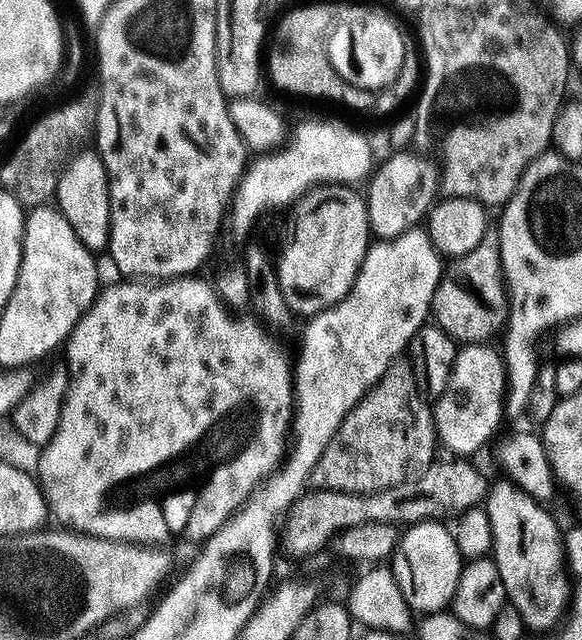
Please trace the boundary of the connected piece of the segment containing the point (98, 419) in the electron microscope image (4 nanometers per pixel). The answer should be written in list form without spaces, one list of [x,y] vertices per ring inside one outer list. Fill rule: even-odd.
[[[188,277],[188,278],[185,278],[185,279],[168,279],[168,280],[166,280],[166,281],[155,281],[155,282],[152,282],[152,283],[151,283],[151,284],[150,284],[150,285],[148,285],[148,284],[147,284],[147,283],[146,283],[146,282],[143,282],[143,281],[119,281],[119,282],[123,282],[123,283],[115,283],[115,284],[113,284],[113,285],[112,285],[112,287],[107,287],[107,286],[104,286],[104,287],[103,287],[103,288],[102,288],[102,290],[100,290],[100,293],[99,293],[99,295],[98,295],[98,297],[97,297],[97,298],[96,298],[96,299],[95,299],[95,304],[93,304],[93,305],[92,305],[92,307],[91,307],[91,308],[90,308],[90,309],[88,309],[88,311],[87,311],[87,312],[85,312],[85,313],[84,313],[84,315],[83,315],[83,316],[82,316],[82,317],[81,317],[81,321],[80,321],[80,322],[79,322],[79,324],[78,324],[78,325],[77,325],[77,326],[75,326],[75,328],[74,328],[74,329],[73,329],[73,333],[72,333],[72,334],[71,334],[71,338],[70,338],[70,339],[68,339],[68,340],[67,340],[67,342],[66,342],[66,344],[65,344],[65,352],[66,352],[66,351],[67,351],[67,363],[68,363],[68,365],[69,365],[69,366],[71,366],[71,371],[70,371],[70,370],[69,370],[69,386],[68,386],[68,388],[67,388],[67,393],[66,393],[66,396],[65,396],[65,398],[64,398],[64,401],[63,401],[63,410],[62,410],[62,411],[60,411],[60,412],[59,412],[59,428],[58,428],[58,429],[57,429],[57,433],[56,433],[56,434],[55,434],[55,436],[53,436],[53,438],[51,438],[51,441],[50,441],[50,443],[48,443],[48,444],[47,444],[47,446],[46,446],[46,447],[44,447],[44,448],[42,448],[42,451],[41,451],[41,454],[40,454],[40,455],[43,455],[43,456],[41,456],[41,457],[40,457],[40,459],[39,459],[39,471],[38,471],[38,470],[37,470],[37,475],[38,475],[38,478],[39,478],[39,479],[40,479],[40,480],[41,480],[41,486],[42,486],[42,488],[43,488],[43,490],[44,490],[44,492],[45,492],[45,494],[46,494],[46,496],[47,496],[47,502],[48,502],[48,504],[50,504],[50,506],[51,506],[51,507],[52,507],[52,508],[53,508],[53,515],[54,515],[54,518],[55,518],[55,515],[56,515],[56,517],[57,517],[57,518],[59,518],[59,519],[60,519],[60,521],[61,521],[61,522],[63,522],[63,523],[72,523],[72,525],[73,525],[73,526],[71,526],[71,527],[72,527],[72,528],[74,528],[74,530],[75,530],[75,531],[76,531],[76,532],[79,532],[79,533],[95,533],[95,532],[98,532],[98,531],[99,531],[99,530],[97,530],[97,529],[98,529],[98,527],[99,527],[99,528],[100,528],[100,527],[101,527],[101,523],[100,523],[100,520],[99,520],[99,513],[98,513],[98,510],[99,510],[99,508],[100,508],[100,503],[99,503],[99,500],[100,500],[100,496],[102,496],[102,492],[103,492],[103,491],[106,491],[106,490],[107,490],[107,487],[110,487],[110,486],[111,486],[111,484],[112,484],[112,483],[115,483],[115,482],[116,482],[116,480],[118,480],[118,479],[123,479],[123,477],[124,477],[124,476],[127,476],[127,475],[135,475],[135,471],[146,471],[146,470],[147,470],[147,468],[148,468],[148,467],[151,467],[151,466],[155,466],[155,463],[159,463],[159,462],[161,462],[161,460],[163,460],[163,459],[166,459],[166,457],[167,457],[167,455],[173,455],[173,454],[174,454],[174,453],[175,453],[175,450],[176,450],[176,449],[178,449],[178,448],[180,448],[180,446],[181,446],[181,445],[182,445],[182,443],[183,443],[183,440],[184,440],[184,438],[185,438],[185,432],[183,432],[183,423],[195,423],[195,422],[196,422],[196,423],[195,423],[195,424],[198,424],[198,423],[199,423],[199,422],[200,422],[200,419],[201,419],[201,423],[202,423],[202,425],[208,425],[208,424],[210,424],[210,423],[212,423],[212,420],[215,420],[215,418],[217,418],[217,416],[219,416],[219,415],[222,415],[222,414],[223,414],[223,411],[227,411],[227,410],[229,410],[229,408],[230,408],[230,407],[232,407],[232,405],[234,405],[234,404],[235,404],[235,403],[238,403],[238,402],[239,402],[239,400],[245,400],[245,399],[247,399],[247,398],[249,398],[249,397],[253,397],[253,398],[254,398],[254,400],[256,400],[256,401],[257,401],[257,402],[258,402],[258,404],[260,404],[260,405],[262,405],[262,406],[263,406],[263,412],[265,412],[265,417],[264,417],[264,418],[263,418],[263,431],[264,431],[264,433],[265,433],[265,434],[263,434],[263,439],[269,439],[269,452],[271,452],[271,453],[275,453],[275,452],[278,452],[278,451],[279,451],[279,450],[280,450],[280,449],[283,449],[283,448],[286,448],[286,447],[287,447],[287,446],[288,446],[288,443],[289,443],[289,436],[290,436],[290,435],[291,435],[291,434],[292,434],[292,431],[293,431],[293,412],[294,412],[294,411],[295,411],[295,410],[296,410],[296,407],[297,407],[297,400],[296,400],[296,397],[295,397],[295,389],[294,389],[294,386],[293,386],[293,369],[292,369],[292,366],[291,366],[291,369],[290,369],[290,367],[289,367],[289,366],[288,366],[288,365],[287,365],[287,361],[286,361],[286,359],[285,359],[285,358],[284,358],[284,357],[283,357],[283,355],[282,355],[282,353],[281,353],[281,352],[279,352],[279,351],[278,351],[278,349],[277,349],[277,348],[275,348],[275,343],[274,343],[274,341],[273,341],[273,340],[271,340],[271,339],[270,339],[270,337],[269,337],[269,336],[267,336],[267,331],[268,331],[268,328],[267,328],[267,327],[266,327],[266,326],[264,326],[264,324],[263,324],[263,323],[262,323],[262,322],[259,322],[259,321],[256,321],[256,320],[255,320],[255,319],[254,319],[254,318],[252,318],[252,319],[253,319],[253,320],[251,320],[251,319],[239,319],[239,318],[243,318],[243,317],[236,317],[236,316],[235,316],[235,315],[234,315],[234,314],[233,314],[233,312],[232,312],[232,310],[231,310],[231,308],[229,308],[229,307],[227,307],[227,306],[226,306],[226,304],[224,304],[224,303],[223,303],[223,301],[222,301],[222,298],[221,298],[221,297],[220,297],[220,296],[219,296],[219,292],[218,292],[218,291],[216,291],[216,288],[215,288],[215,287],[214,287],[214,286],[212,286],[212,284],[211,284],[211,283],[210,283],[210,282],[209,282],[209,284],[207,284],[207,283],[206,283],[206,281],[205,281],[205,280],[203,280],[203,279],[199,279],[199,278],[203,278],[203,277]],[[199,363],[203,363],[203,416],[202,416],[202,417],[201,417],[201,418],[200,418],[200,419],[199,419]]]

